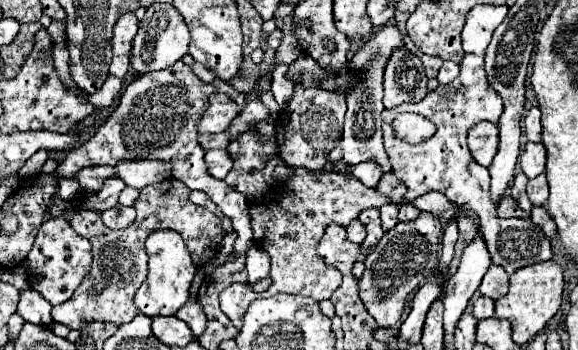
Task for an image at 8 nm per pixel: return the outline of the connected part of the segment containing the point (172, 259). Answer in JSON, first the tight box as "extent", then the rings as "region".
{"extent":[135,230,197,318],"region":[[[157,230],[155,234],[149,234],[145,246],[149,254],[149,276],[135,294],[135,306],[149,318],[173,316],[189,300],[189,286],[197,268],[193,266],[189,250],[177,232]]]}

